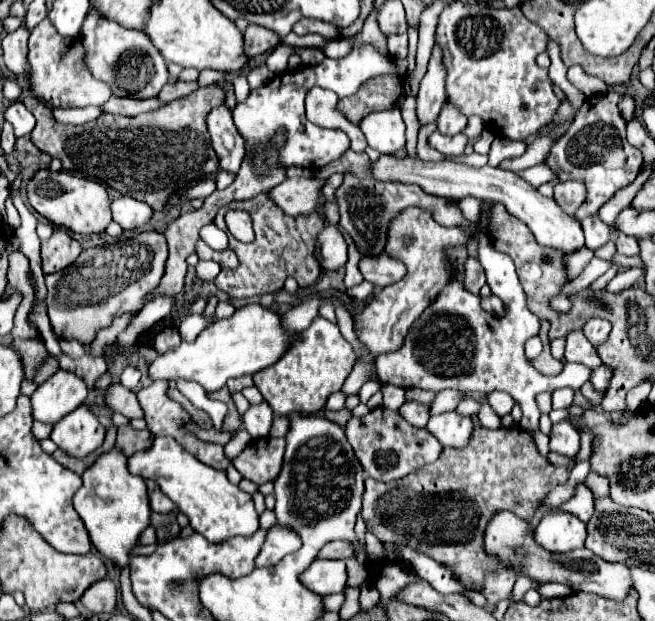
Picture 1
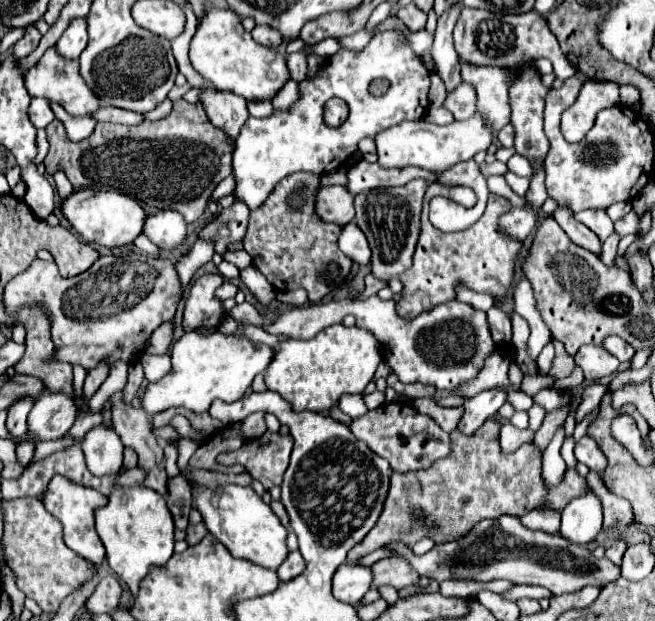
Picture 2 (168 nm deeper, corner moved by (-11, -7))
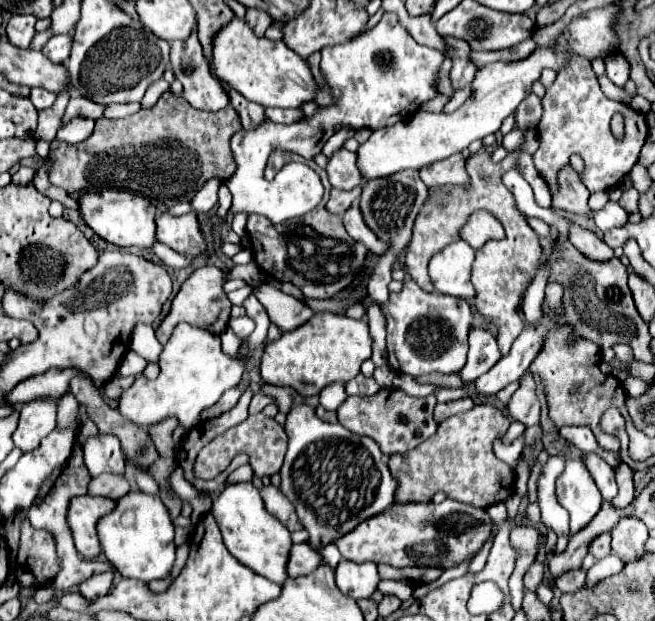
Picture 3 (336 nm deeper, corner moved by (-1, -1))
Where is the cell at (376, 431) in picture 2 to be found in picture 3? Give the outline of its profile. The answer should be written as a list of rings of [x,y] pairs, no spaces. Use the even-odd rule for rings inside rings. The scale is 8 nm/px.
[[[381,389],[371,397],[347,397],[339,409],[339,423],[353,433],[367,435],[375,439],[385,455],[407,453],[415,449],[419,443],[429,439],[437,431],[437,423],[433,419],[433,407],[437,405],[435,395],[427,397],[411,397],[401,389]]]

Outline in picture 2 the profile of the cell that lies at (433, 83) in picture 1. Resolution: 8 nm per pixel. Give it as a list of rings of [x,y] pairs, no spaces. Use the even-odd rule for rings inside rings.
[[[461,5],[447,7],[447,11],[437,21],[435,41],[433,41],[433,61],[437,65],[437,75],[443,79],[447,93],[451,93],[463,79],[461,79],[461,63],[459,55],[453,47],[453,25],[459,17]]]

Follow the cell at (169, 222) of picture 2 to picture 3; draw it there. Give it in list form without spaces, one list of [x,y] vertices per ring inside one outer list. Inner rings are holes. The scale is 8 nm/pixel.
[[[191,211],[181,217],[163,213],[157,217],[157,241],[169,245],[173,251],[199,257],[205,251],[205,237],[197,223],[197,213]]]

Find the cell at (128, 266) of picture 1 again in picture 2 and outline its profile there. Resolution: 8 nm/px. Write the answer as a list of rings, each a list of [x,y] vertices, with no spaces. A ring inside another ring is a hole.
[[[129,253],[123,257],[117,257],[115,263],[109,263],[109,257],[99,257],[93,267],[89,267],[83,275],[77,279],[63,279],[57,271],[55,263],[49,261],[39,261],[35,259],[33,265],[17,275],[13,281],[7,283],[5,287],[5,305],[7,311],[15,311],[21,305],[27,303],[43,303],[51,311],[51,333],[55,341],[55,359],[57,361],[67,361],[71,365],[81,365],[87,371],[93,369],[103,357],[109,359],[109,363],[117,359],[125,361],[135,361],[145,347],[145,341],[151,337],[151,333],[165,321],[171,321],[177,309],[179,301],[179,279],[175,273],[175,267],[167,259],[155,259],[149,257],[147,253]]]

